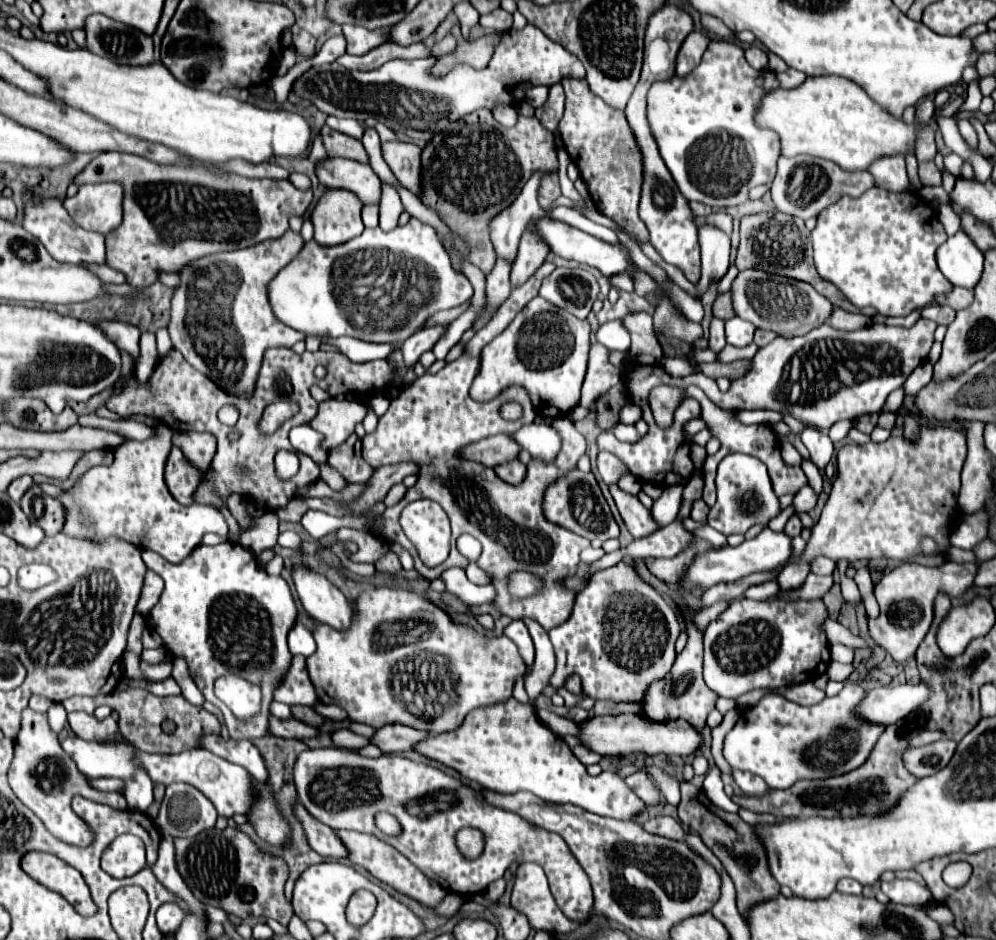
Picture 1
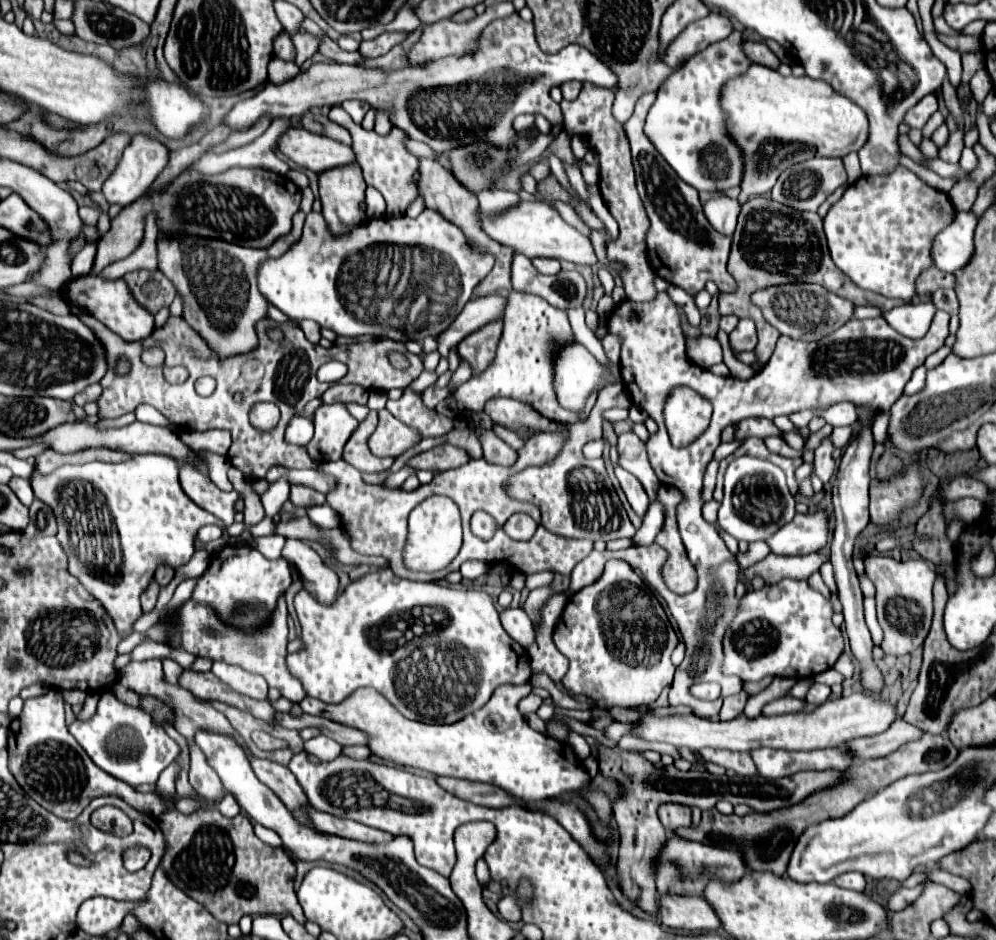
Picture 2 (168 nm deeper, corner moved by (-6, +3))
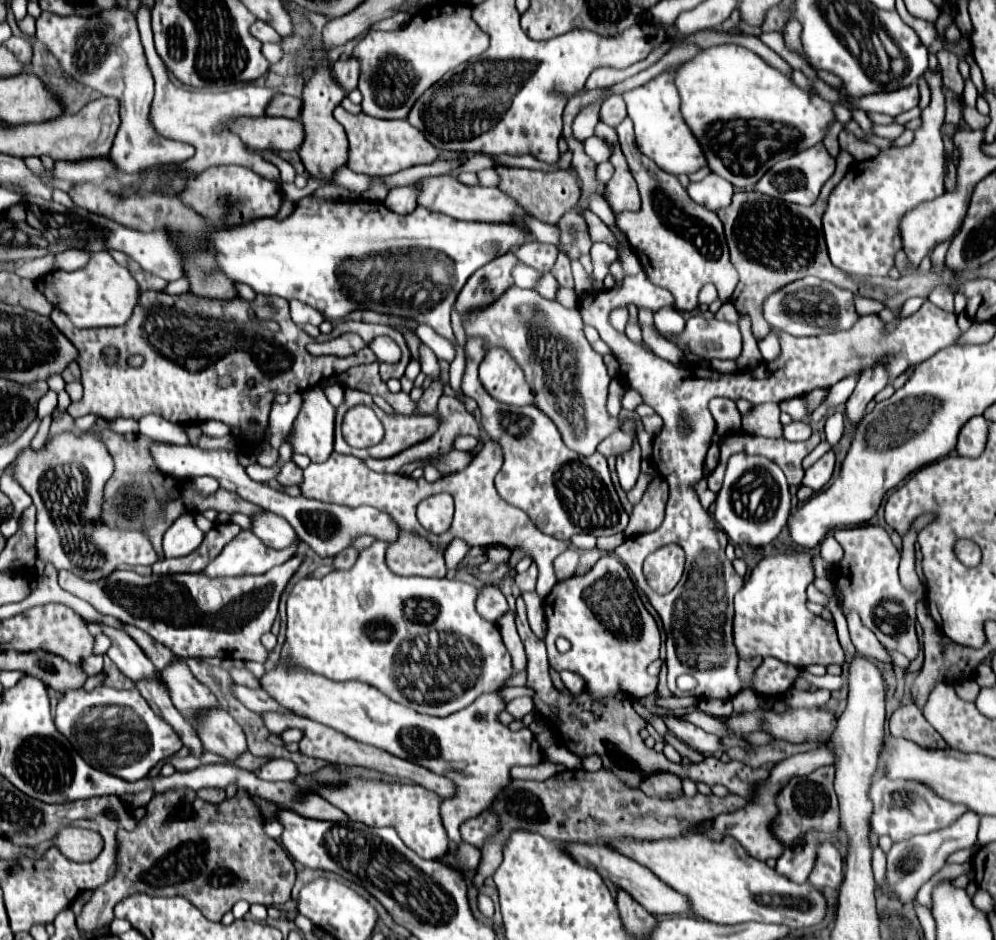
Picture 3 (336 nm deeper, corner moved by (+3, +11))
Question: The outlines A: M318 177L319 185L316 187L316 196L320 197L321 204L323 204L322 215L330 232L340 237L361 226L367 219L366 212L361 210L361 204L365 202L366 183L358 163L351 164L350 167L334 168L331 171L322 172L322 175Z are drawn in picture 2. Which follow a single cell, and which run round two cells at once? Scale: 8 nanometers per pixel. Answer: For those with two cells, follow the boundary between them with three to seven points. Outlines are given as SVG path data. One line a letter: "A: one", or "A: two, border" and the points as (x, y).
A: one

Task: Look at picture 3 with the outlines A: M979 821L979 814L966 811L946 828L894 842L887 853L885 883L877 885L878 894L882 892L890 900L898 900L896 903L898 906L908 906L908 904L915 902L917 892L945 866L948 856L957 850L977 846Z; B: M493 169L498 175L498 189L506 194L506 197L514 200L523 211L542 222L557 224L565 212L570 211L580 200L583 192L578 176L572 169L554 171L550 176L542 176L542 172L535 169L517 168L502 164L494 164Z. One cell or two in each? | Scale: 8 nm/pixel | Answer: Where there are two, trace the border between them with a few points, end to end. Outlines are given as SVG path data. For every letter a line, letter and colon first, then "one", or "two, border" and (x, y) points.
A: one
B: one

